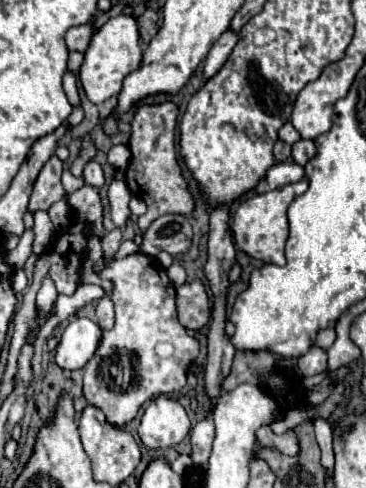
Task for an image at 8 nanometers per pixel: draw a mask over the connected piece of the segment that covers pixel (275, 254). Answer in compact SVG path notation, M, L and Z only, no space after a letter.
M302 179L298 183L290 183L286 187L280 187L280 189L262 193L262 195L252 195L250 199L242 201L234 213L234 225L232 225L232 235L234 235L236 247L264 263L276 263L276 265L286 263L286 259L284 259L284 243L288 237L286 209L306 189L308 189L308 179Z

